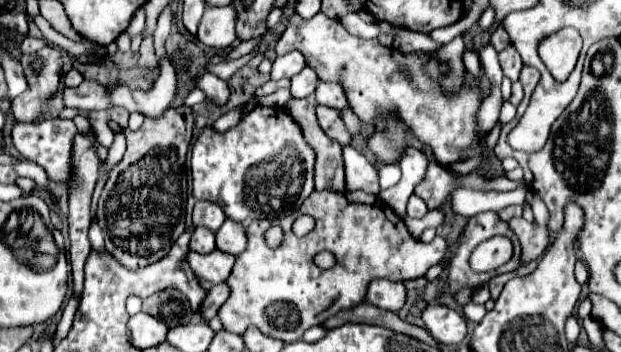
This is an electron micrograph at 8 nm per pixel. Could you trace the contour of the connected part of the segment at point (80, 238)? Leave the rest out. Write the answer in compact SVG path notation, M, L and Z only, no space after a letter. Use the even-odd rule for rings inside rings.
M77 134L73 138L73 178L69 180L69 260L71 260L71 272L73 272L73 286L75 294L81 296L83 292L83 264L91 252L91 244L87 238L89 222L91 222L91 196L97 182L97 152L93 148L93 142Z

